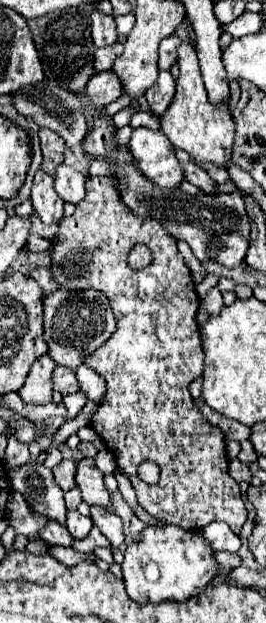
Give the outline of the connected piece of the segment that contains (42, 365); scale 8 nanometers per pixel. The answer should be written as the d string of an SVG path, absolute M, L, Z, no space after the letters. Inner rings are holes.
M42 355L38 361L34 361L22 389L18 389L18 395L26 405L46 405L52 401L50 375L54 367L56 363L48 355Z

